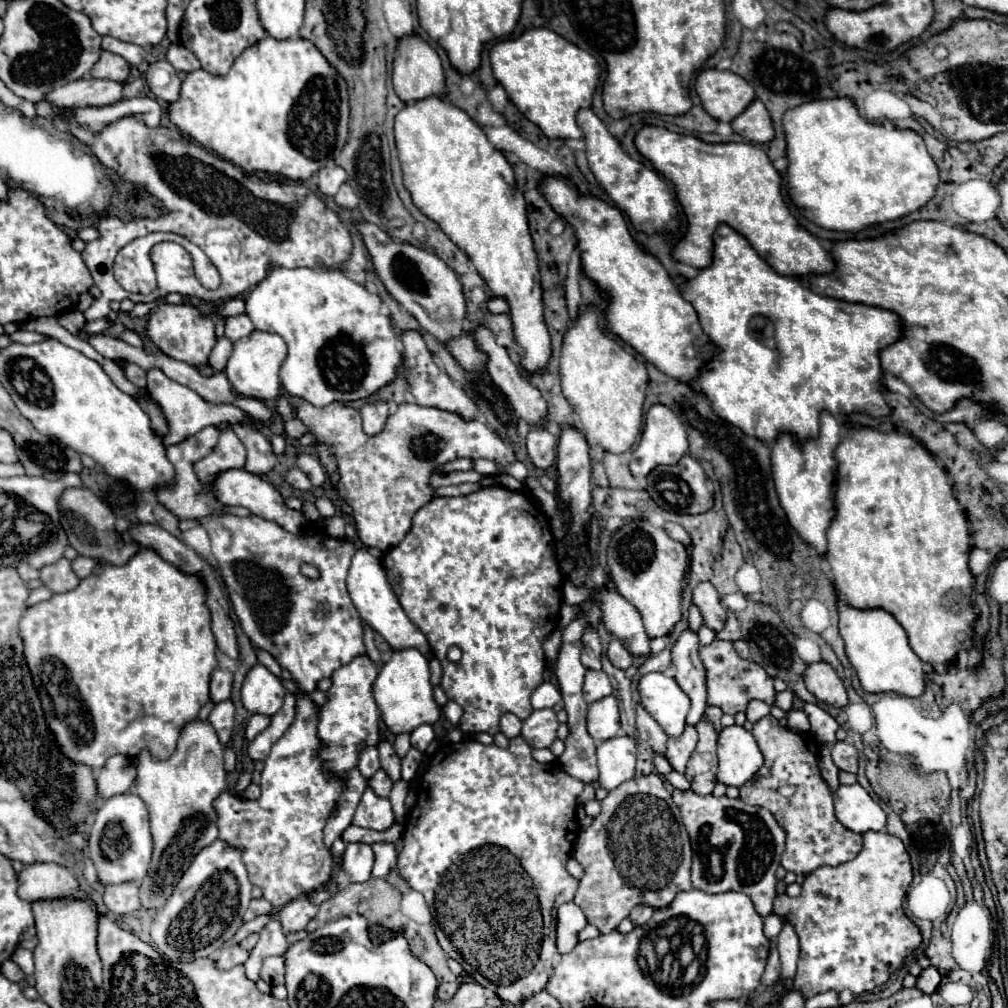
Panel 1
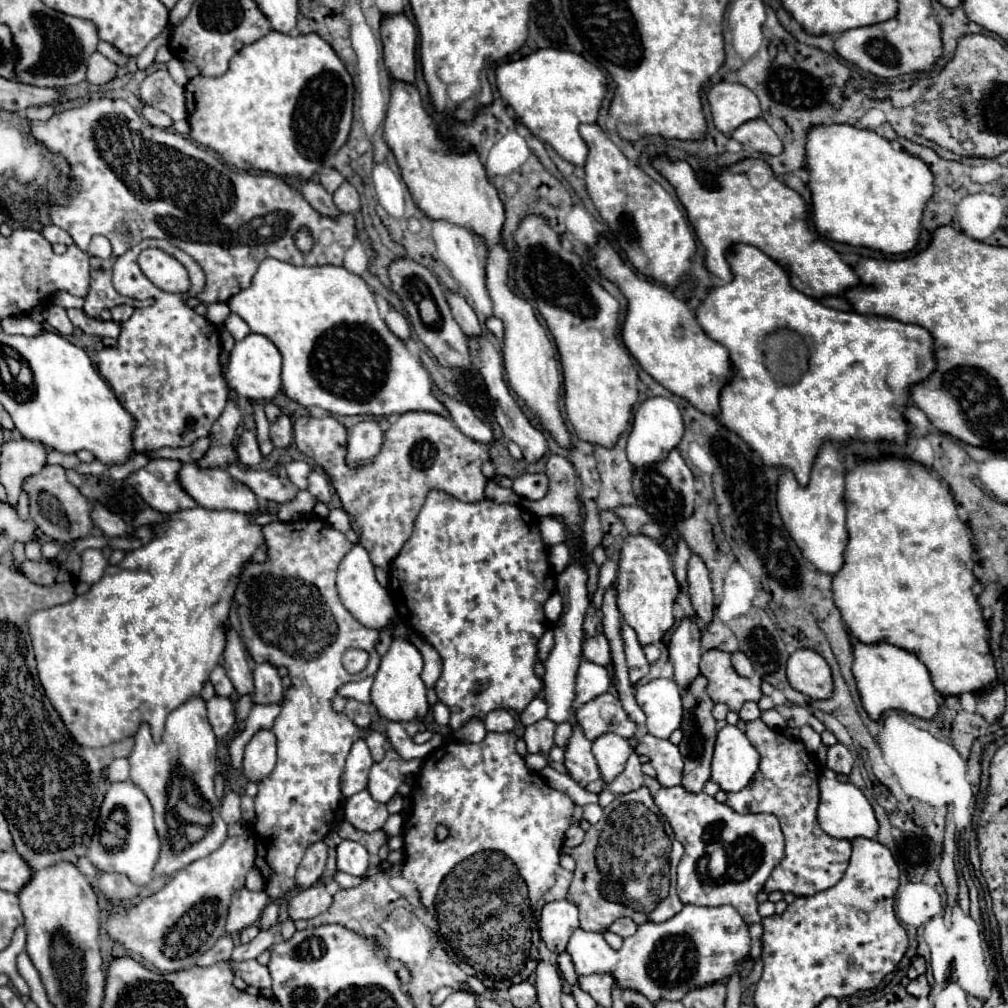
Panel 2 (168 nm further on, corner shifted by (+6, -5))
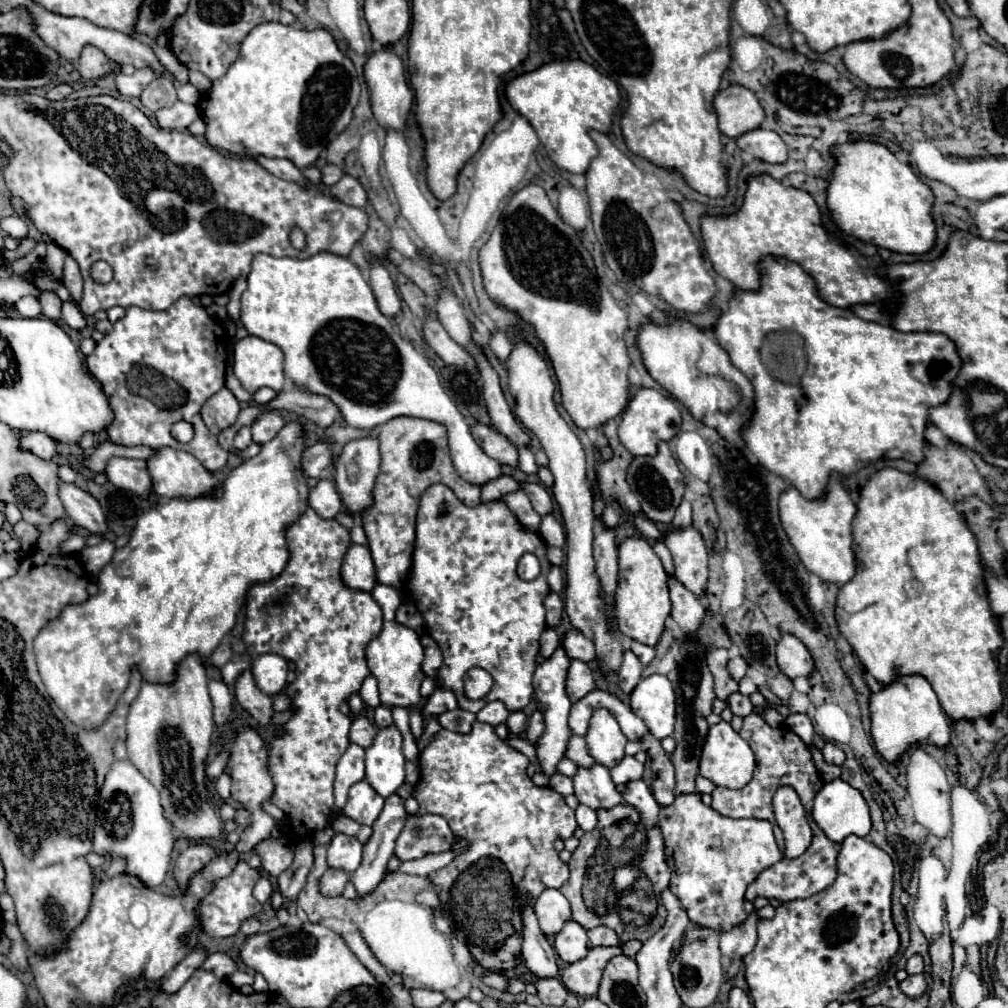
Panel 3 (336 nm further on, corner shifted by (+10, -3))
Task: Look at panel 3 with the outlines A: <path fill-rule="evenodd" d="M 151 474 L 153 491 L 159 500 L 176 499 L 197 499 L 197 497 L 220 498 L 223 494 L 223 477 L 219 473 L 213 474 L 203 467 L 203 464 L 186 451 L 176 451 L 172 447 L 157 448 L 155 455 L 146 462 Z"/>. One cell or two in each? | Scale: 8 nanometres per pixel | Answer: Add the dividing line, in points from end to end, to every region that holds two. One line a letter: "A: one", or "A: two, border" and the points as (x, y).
A: one

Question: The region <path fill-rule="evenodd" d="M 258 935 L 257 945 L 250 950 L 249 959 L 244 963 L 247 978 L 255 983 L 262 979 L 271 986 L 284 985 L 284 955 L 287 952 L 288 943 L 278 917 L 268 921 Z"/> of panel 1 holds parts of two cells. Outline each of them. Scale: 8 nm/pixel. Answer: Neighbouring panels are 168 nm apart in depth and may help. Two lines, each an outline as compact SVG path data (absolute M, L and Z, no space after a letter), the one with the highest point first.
M277 916L268 921L258 935L257 945L250 950L249 959L244 963L247 978L255 983L260 979L260 968L265 958L285 955L288 949L286 935Z
M271 956L265 958L260 968L260 979L271 986L285 984L285 959L282 956Z

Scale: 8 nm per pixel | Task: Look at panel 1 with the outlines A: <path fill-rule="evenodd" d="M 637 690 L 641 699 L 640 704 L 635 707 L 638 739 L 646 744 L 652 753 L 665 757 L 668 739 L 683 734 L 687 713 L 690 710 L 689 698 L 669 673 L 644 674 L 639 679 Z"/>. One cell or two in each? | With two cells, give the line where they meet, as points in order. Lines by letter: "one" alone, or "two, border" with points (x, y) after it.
A: two, border (639, 704), (653, 720), (670, 737)

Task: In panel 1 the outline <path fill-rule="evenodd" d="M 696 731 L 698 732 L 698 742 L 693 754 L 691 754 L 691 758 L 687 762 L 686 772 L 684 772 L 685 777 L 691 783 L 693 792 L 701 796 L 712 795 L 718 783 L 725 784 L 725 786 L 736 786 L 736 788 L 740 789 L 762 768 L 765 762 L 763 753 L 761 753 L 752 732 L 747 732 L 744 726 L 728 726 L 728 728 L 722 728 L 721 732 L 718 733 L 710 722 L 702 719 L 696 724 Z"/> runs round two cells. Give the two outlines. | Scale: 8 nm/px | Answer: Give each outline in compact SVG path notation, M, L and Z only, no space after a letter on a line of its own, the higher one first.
M705 719L696 724L698 742L686 765L685 777L691 783L691 790L701 796L712 795L718 784L716 754L718 732Z
M728 726L718 733L717 783L740 789L759 772L765 759L752 732L744 726Z

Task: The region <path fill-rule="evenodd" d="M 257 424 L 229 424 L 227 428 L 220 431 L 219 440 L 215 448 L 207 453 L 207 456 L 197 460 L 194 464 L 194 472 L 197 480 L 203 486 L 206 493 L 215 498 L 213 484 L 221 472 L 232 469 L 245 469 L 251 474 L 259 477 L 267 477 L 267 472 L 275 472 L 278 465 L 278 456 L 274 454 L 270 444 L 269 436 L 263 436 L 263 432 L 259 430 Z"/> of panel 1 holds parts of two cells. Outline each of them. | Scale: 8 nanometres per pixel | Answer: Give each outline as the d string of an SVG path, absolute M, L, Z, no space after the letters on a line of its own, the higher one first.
M229 424L227 428L233 430L246 449L244 469L259 477L267 477L267 472L275 472L278 456L274 454L269 436L263 436L257 424Z
M224 428L219 435L215 448L194 464L197 480L199 480L206 493L214 498L213 484L215 484L217 476L225 470L244 469L246 461L245 445L233 430Z

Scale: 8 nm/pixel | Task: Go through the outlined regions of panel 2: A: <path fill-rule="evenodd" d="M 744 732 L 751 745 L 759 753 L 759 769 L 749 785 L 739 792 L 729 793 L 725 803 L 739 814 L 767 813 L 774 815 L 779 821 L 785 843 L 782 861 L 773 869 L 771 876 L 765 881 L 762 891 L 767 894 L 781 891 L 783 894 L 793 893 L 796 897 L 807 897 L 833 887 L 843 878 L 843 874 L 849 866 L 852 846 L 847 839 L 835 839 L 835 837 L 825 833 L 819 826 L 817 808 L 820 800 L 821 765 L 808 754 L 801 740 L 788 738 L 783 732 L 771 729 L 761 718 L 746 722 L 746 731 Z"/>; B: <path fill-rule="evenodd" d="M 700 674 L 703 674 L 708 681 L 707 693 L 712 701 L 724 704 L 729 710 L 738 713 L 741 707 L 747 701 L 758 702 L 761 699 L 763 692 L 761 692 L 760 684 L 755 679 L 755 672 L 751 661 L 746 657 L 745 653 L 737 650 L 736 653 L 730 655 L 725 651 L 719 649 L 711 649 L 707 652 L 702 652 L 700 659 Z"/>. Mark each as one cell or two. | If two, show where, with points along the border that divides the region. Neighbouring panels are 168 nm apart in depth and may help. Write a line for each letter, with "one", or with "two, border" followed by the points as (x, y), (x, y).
A: one
B: two, border (731, 655), (731, 665), (734, 670), (741, 676), (752, 678)

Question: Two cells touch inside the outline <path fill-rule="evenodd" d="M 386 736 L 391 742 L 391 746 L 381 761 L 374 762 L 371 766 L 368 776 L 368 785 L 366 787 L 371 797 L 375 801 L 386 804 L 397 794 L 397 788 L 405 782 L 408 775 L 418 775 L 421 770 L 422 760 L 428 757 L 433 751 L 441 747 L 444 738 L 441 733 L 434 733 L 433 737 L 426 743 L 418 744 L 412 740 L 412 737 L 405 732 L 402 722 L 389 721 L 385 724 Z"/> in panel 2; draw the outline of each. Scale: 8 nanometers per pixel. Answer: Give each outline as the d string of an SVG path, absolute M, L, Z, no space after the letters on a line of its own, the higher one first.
M389 721L385 724L386 736L399 756L405 760L422 759L428 757L433 751L441 747L444 738L441 733L434 733L426 743L418 744L405 732L402 722Z
M392 746L381 761L371 766L366 789L375 801L386 804L397 794L397 788L405 782L405 777L418 775L421 766L422 759L402 759Z

